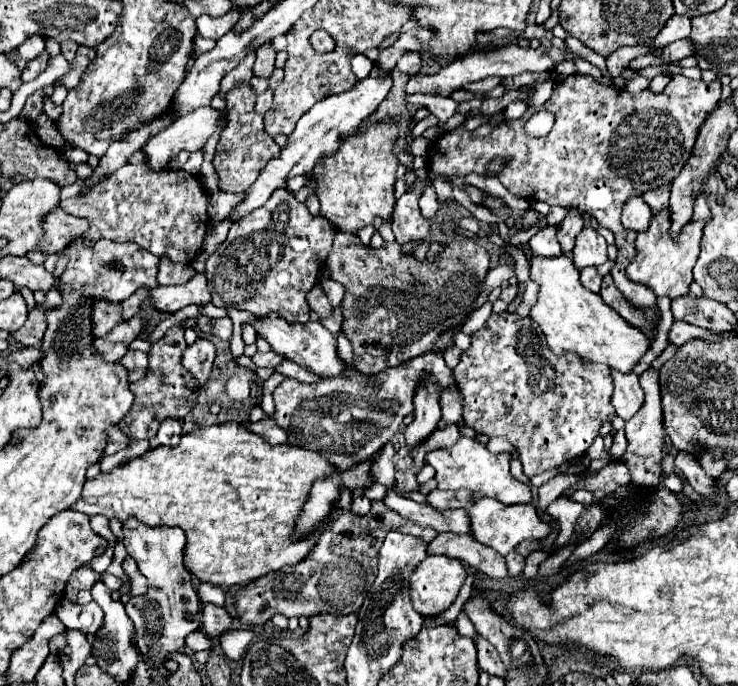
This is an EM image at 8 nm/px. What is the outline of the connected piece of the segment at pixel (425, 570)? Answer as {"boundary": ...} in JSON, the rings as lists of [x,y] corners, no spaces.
{"boundary":[[[432,555],[426,557],[410,575],[410,599],[422,617],[446,611],[466,579],[466,567],[458,559]]]}

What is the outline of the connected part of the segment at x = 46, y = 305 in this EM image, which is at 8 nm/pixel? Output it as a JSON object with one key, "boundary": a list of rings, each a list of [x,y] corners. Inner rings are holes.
{"boundary":[[[50,289],[50,291],[46,293],[46,299],[44,299],[42,303],[38,303],[38,307],[44,309],[44,311],[56,309],[56,307],[60,307],[60,305],[62,305],[62,295],[60,295],[59,291],[54,291],[54,289]]]}

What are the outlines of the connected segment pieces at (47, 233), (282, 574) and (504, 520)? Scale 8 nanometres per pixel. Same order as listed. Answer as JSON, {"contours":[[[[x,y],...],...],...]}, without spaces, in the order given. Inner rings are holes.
{"contours":[[[[56,207],[42,219],[42,229],[44,229],[44,237],[38,241],[38,251],[42,251],[44,255],[52,255],[62,251],[68,245],[70,237],[84,233],[86,221],[78,217],[70,217],[62,213],[60,207]]],[[[374,501],[372,509],[366,517],[358,517],[350,511],[342,511],[334,517],[334,521],[330,523],[330,529],[324,529],[324,533],[318,537],[314,549],[300,563],[286,565],[278,571],[270,571],[270,573],[262,575],[260,579],[248,583],[244,593],[236,595],[234,607],[236,607],[238,619],[244,625],[262,627],[276,613],[282,613],[286,617],[310,617],[314,613],[342,613],[342,615],[356,613],[360,609],[362,601],[366,599],[368,587],[374,583],[376,567],[378,567],[378,551],[380,551],[386,535],[394,529],[398,529],[400,533],[410,533],[414,537],[420,537],[426,543],[430,543],[436,537],[434,529],[418,529],[418,525],[410,525],[410,521],[406,521],[404,517],[398,517],[398,513],[390,513],[390,509],[386,509],[386,505],[382,501]]],[[[482,497],[478,501],[474,501],[468,509],[466,509],[468,517],[470,517],[470,531],[472,537],[486,545],[492,547],[496,553],[500,553],[502,557],[506,557],[520,541],[524,539],[544,539],[550,535],[550,525],[544,523],[538,513],[534,503],[520,503],[520,505],[502,505],[500,501],[494,501],[490,497]]]]}

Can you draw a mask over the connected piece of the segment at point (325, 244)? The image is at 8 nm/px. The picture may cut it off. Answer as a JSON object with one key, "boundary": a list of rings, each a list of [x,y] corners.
{"boundary":[[[278,189],[266,205],[234,223],[228,239],[208,257],[206,281],[212,303],[224,309],[244,309],[256,317],[276,311],[286,321],[306,323],[310,315],[306,293],[318,283],[318,271],[330,253],[334,235],[330,221],[312,217],[290,191]]]}

